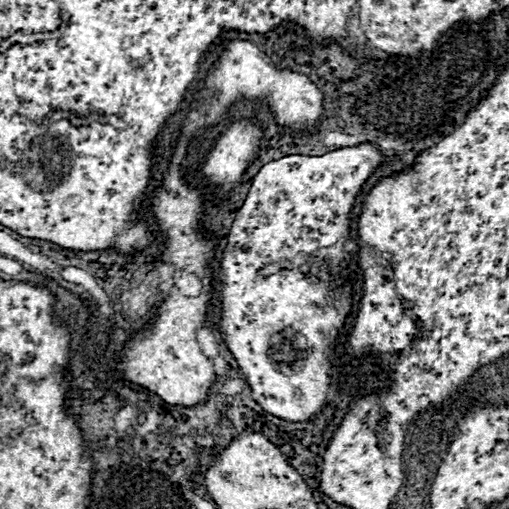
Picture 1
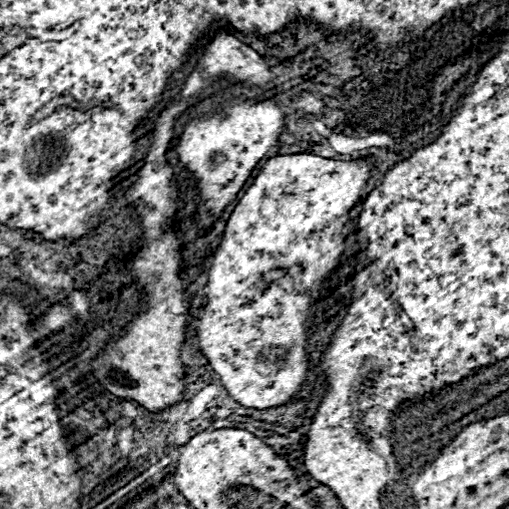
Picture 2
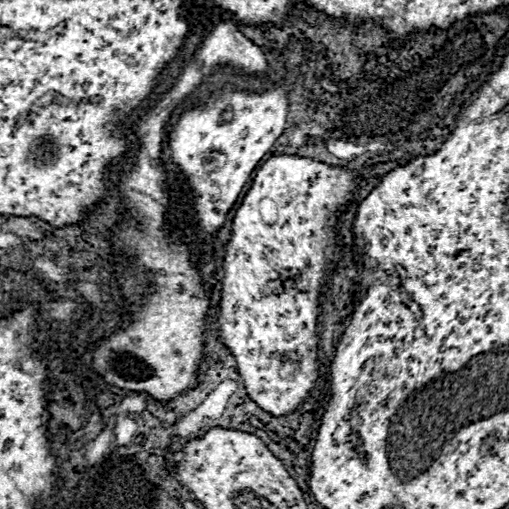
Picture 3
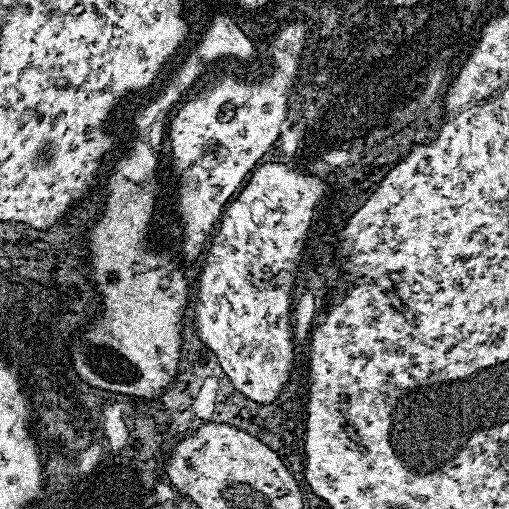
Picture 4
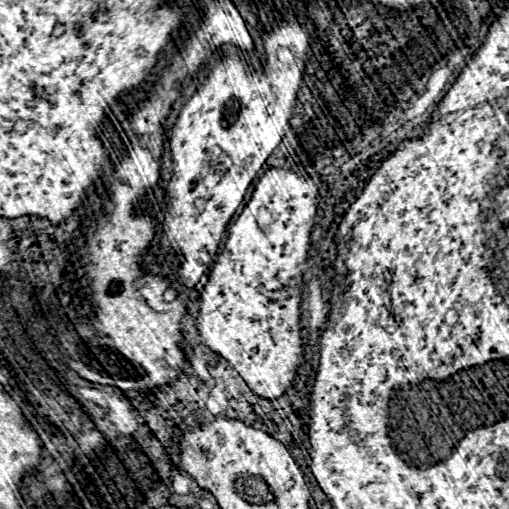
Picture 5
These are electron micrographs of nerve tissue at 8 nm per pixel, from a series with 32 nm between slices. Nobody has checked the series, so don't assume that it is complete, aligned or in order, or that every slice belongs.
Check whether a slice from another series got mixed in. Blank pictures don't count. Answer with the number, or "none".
none

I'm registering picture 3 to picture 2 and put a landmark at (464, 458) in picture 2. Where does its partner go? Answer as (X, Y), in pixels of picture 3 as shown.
(454, 464)

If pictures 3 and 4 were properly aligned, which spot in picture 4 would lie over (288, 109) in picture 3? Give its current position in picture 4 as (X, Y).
(283, 109)

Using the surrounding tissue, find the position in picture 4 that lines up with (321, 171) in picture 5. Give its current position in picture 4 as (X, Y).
(319, 178)

